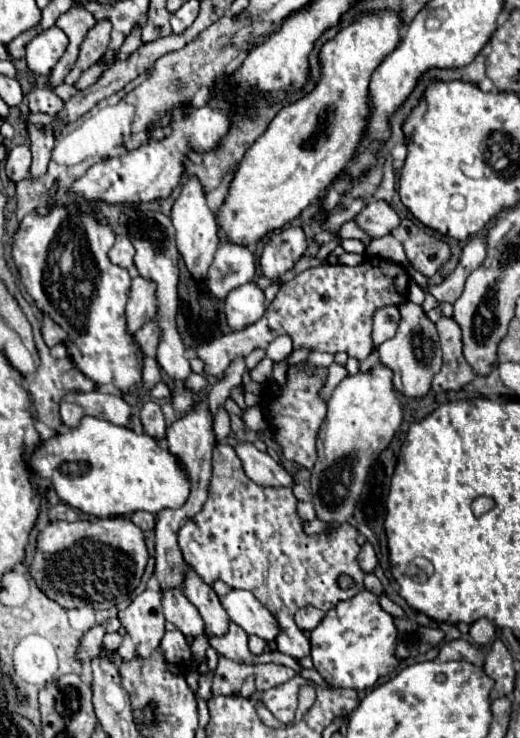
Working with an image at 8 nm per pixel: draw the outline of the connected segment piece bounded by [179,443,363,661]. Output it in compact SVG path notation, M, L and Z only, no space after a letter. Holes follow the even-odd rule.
M217 443L215 449L213 449L213 477L211 477L211 483L209 483L209 497L207 497L203 509L201 509L193 519L189 519L189 521L181 527L181 531L179 531L179 547L181 547L181 551L183 551L183 557L185 557L187 565L189 565L207 585L213 585L215 581L225 581L231 589L245 589L245 591L251 591L251 593L255 595L255 599L277 619L277 623L279 623L279 627L281 627L281 635L279 635L279 639L275 639L277 649L279 649L281 653L285 653L285 655L289 655L289 657L301 661L303 657L309 657L309 655L311 655L311 643L309 643L309 639L305 637L305 633L295 625L293 615L295 615L301 607L307 607L307 605L313 605L313 607L329 607L329 605L331 605L331 607L335 607L337 603L355 597L355 595L363 589L363 569L361 569L359 563L357 563L359 545L357 545L357 541L355 541L357 533L355 533L355 527L353 527L353 525L345 523L345 525L341 525L341 527L339 527L335 533L331 533L331 535L323 535L323 533L321 533L321 535L305 535L305 533L303 533L303 521L297 517L295 505L297 505L297 499L295 499L295 495L293 495L291 489L285 489L285 487L283 487L283 489L275 491L273 487L269 489L269 487L259 487L259 485L251 483L251 479L247 479L247 475L245 475L245 471L243 471L241 459L237 457L235 449L233 449L231 445L227 445L227 443ZM341 575L351 577L355 585L349 587L349 589L341 589L341 587L339 587L339 577L341 577Z

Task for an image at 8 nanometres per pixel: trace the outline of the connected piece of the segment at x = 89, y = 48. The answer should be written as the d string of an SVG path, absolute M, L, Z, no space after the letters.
M101 19L97 21L85 35L81 47L79 47L79 55L77 55L77 61L71 69L71 73L67 75L65 83L69 85L75 85L79 81L79 77L91 67L95 65L109 49L109 33L111 33L111 21L109 19Z

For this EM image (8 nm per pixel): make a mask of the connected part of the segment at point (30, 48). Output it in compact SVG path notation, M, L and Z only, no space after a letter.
M59 27L41 31L27 45L27 65L33 73L49 75L69 45L67 35Z

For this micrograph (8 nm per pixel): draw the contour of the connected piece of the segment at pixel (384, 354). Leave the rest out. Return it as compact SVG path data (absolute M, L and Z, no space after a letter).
M407 301L403 303L403 307L399 307L399 311L401 311L399 329L393 339L379 345L379 363L393 371L391 383L399 393L411 399L419 399L431 391L431 381L441 371L443 365L439 335L435 325L427 319L425 311L419 305Z

